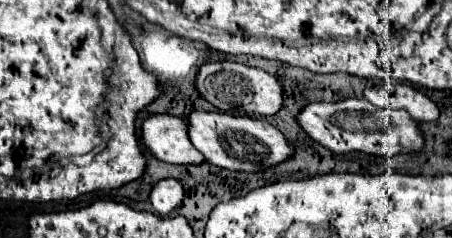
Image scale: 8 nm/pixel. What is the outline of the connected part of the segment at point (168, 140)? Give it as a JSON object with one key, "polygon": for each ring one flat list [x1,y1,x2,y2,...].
{"polygon":[[150,114,142,122,142,142,158,158,170,164,200,164,204,158,190,144,186,124,168,114]]}

